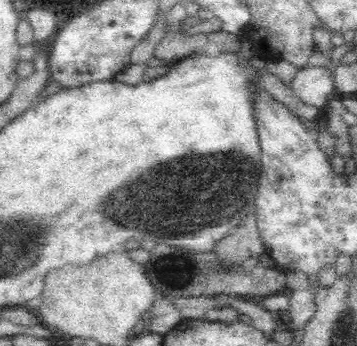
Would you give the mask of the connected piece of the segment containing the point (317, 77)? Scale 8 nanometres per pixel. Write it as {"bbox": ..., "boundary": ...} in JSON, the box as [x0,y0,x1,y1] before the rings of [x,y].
{"bbox":[290,67,335,108],"boundary":[[[322,67],[299,68],[290,80],[290,88],[300,102],[321,108],[325,108],[335,93]]]}

